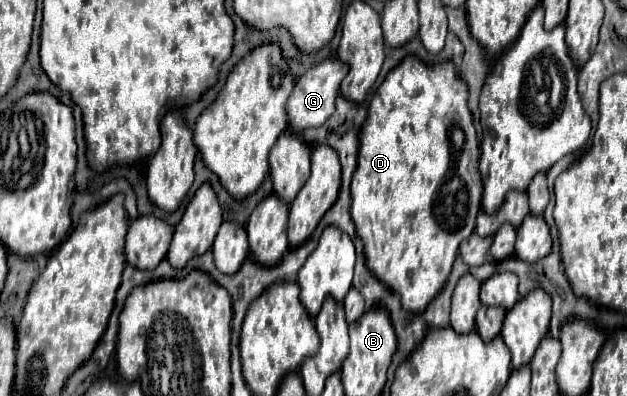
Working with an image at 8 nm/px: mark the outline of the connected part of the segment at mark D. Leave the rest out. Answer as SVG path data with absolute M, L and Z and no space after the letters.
M407 56L399 66L395 66L387 74L387 78L377 88L377 94L371 100L367 124L363 126L363 132L359 136L359 140L361 140L359 164L357 164L353 182L351 182L351 216L353 216L353 222L355 222L355 230L357 230L357 236L363 240L365 260L367 260L369 270L391 292L399 294L403 308L407 308L411 312L423 312L427 308L427 304L437 296L437 292L441 292L441 288L445 286L445 282L447 282L447 278L451 274L451 266L453 266L453 260L457 256L459 244L473 234L475 218L477 218L477 212L481 210L483 182L481 182L481 174L479 174L479 138L477 138L475 124L473 124L473 116L471 116L471 112L467 108L467 96L469 96L467 84L455 74L451 62L427 66L417 56Z

